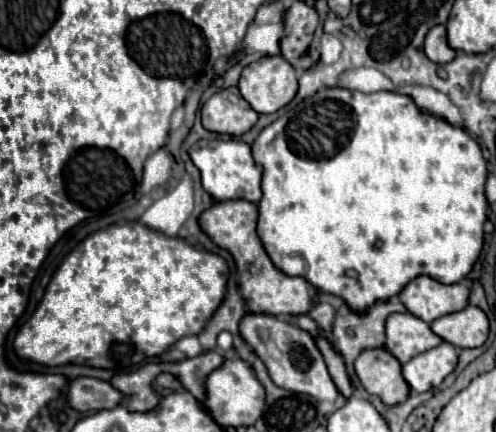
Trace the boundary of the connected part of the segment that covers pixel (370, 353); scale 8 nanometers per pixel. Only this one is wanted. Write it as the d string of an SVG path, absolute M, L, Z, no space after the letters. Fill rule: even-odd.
M367 349L355 359L355 371L363 387L379 395L385 405L403 403L409 397L409 385L401 375L401 363L387 349Z

